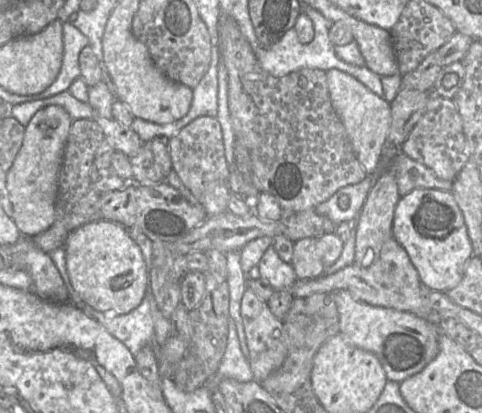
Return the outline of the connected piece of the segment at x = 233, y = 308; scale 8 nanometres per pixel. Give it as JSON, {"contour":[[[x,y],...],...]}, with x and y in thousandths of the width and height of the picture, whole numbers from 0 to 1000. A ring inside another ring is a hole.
{"contour":[[[475,610],[469,617],[471,630],[471,671],[469,680],[475,695],[475,765],[488,782],[498,840],[504,857],[515,864],[515,843],[498,760],[500,724],[512,700],[512,680],[506,656],[498,639],[496,610]]]}

